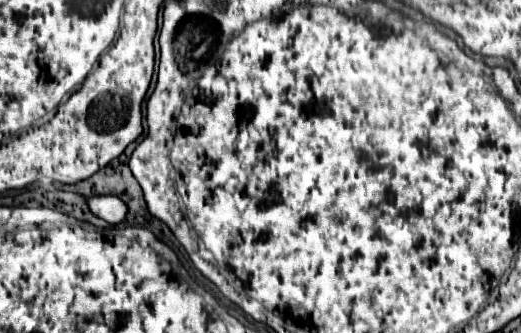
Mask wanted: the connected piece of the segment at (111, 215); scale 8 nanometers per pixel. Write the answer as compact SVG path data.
M93 196L89 198L89 208L99 218L107 220L109 224L119 224L127 216L127 204L119 196Z

